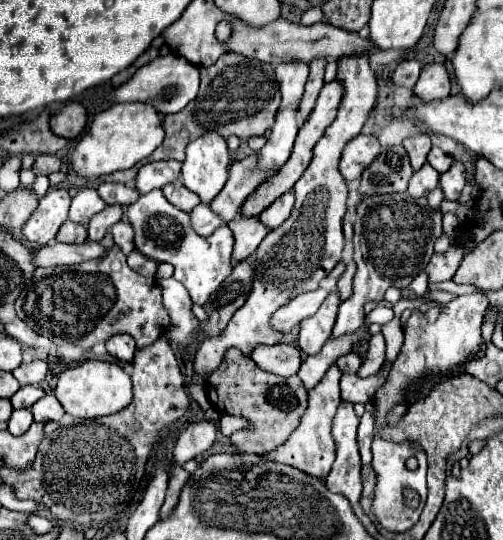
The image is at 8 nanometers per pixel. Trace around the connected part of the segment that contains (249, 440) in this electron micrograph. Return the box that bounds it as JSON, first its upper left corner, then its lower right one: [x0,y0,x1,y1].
[207,347,307,453]

